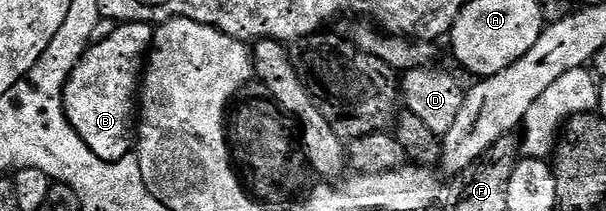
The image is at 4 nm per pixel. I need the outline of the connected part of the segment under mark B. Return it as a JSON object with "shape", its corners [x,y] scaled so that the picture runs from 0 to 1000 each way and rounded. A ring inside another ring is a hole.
{"shape":[[[211,100],[190,114],[183,137],[188,142],[170,194],[162,185],[150,209],[132,299],[116,341],[102,483],[109,512],[112,583],[122,607],[125,640],[139,659],[155,739],[173,763],[196,763],[218,725],[218,578],[224,555],[224,464],[231,441],[238,294],[254,209],[256,123],[246,100]]]}

